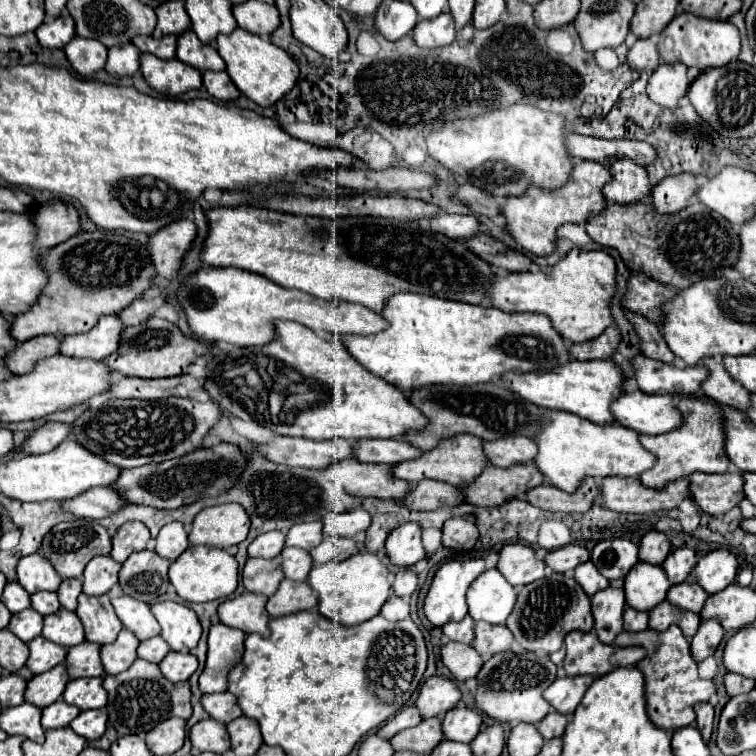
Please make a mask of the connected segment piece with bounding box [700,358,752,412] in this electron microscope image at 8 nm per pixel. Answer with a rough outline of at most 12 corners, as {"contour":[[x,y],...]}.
{"contour":[[720,358],[702,364],[710,378],[700,390],[720,404],[748,412],[752,394],[732,380]]}

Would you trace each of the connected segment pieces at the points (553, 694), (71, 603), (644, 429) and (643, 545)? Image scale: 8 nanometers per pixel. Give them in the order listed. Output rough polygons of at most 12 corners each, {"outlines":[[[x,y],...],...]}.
{"outlines":[[[592,676],[556,678],[544,698],[572,716]],[[76,578],[62,580],[56,594],[62,608],[74,610],[82,592]],[[636,390],[614,400],[618,424],[652,436],[684,422],[674,396]],[[648,532],[638,544],[638,560],[662,564],[670,542],[662,532]]]}

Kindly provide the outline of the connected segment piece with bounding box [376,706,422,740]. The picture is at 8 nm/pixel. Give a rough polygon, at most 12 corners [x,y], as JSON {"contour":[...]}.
{"contour":[[404,706],[376,734],[390,740],[422,722],[414,706]]}

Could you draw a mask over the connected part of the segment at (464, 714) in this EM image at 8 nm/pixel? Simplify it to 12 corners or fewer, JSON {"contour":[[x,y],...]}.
{"contour":[[474,708],[444,716],[444,738],[472,742],[482,726]]}

